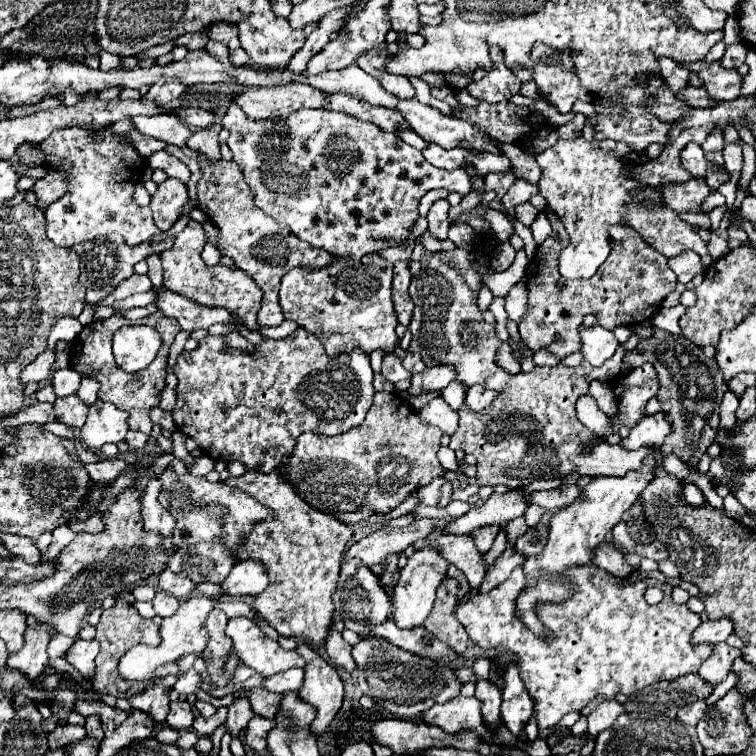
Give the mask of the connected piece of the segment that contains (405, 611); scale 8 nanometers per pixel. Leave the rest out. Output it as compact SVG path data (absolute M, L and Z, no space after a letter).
M438 546L422 548L408 558L406 566L402 568L402 576L394 588L394 596L392 596L394 620L400 628L416 628L416 626L424 624L424 620L428 618L432 604L436 600L436 588L446 578L446 570L448 570L448 560L444 560L440 556Z

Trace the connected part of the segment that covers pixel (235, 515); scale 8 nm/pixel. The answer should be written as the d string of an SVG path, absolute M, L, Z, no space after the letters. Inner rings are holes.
M164 470L160 474L162 492L160 492L160 504L170 510L176 518L176 530L174 530L174 546L184 544L198 544L198 542L210 542L210 540L224 540L226 546L232 550L242 544L246 532L258 522L266 520L266 516L272 516L272 512L258 504L252 496L246 496L246 492L238 492L238 488L230 488L222 480L212 484L202 476L176 476L170 470Z

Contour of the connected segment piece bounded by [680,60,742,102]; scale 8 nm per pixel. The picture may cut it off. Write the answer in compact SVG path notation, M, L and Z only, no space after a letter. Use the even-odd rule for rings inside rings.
M706 60L680 62L680 66L694 72L702 80L702 86L706 88L706 92L712 100L724 102L724 100L738 98L742 76L736 70L726 70L718 60L714 60L714 62L706 62Z

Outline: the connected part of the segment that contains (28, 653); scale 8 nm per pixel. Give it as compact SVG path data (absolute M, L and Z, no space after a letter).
M40 622L38 626L28 626L24 632L24 646L8 656L10 668L18 668L20 672L26 672L30 680L36 680L48 666L46 646L54 634L56 628L48 622Z

